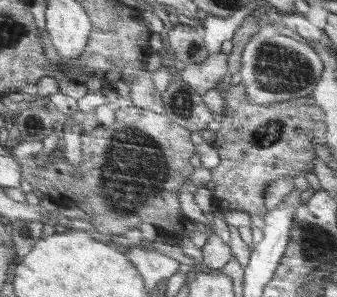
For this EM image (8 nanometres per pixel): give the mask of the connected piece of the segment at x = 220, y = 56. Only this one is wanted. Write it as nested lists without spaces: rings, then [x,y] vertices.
[[[223,52],[217,53],[202,63],[186,66],[182,73],[182,80],[204,96],[221,83],[226,73],[229,73],[229,67],[229,55]]]

